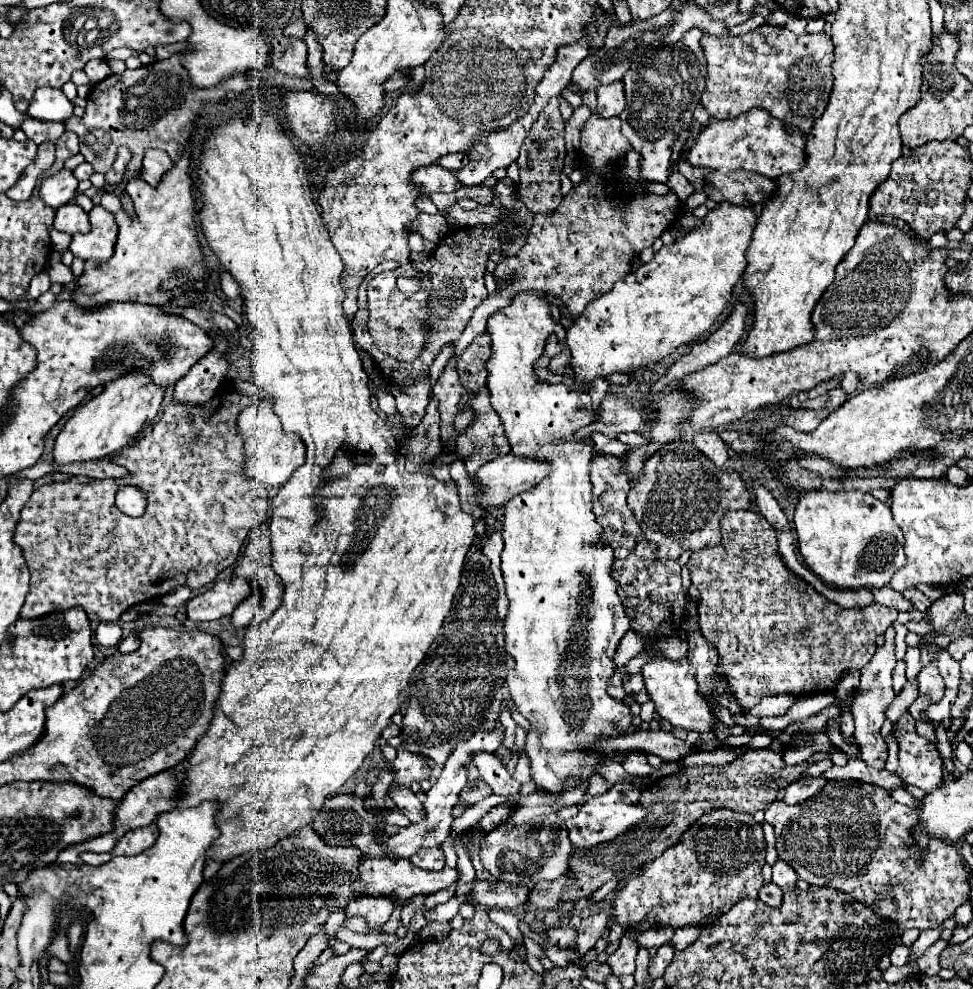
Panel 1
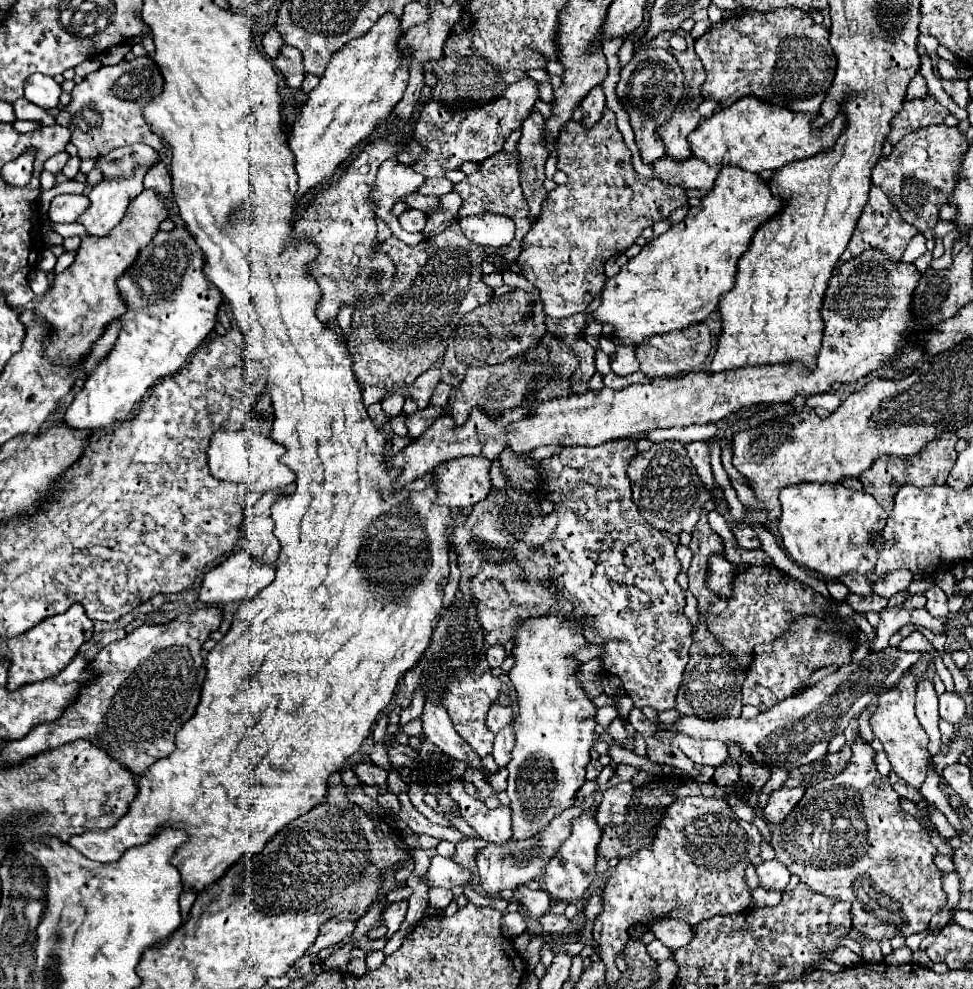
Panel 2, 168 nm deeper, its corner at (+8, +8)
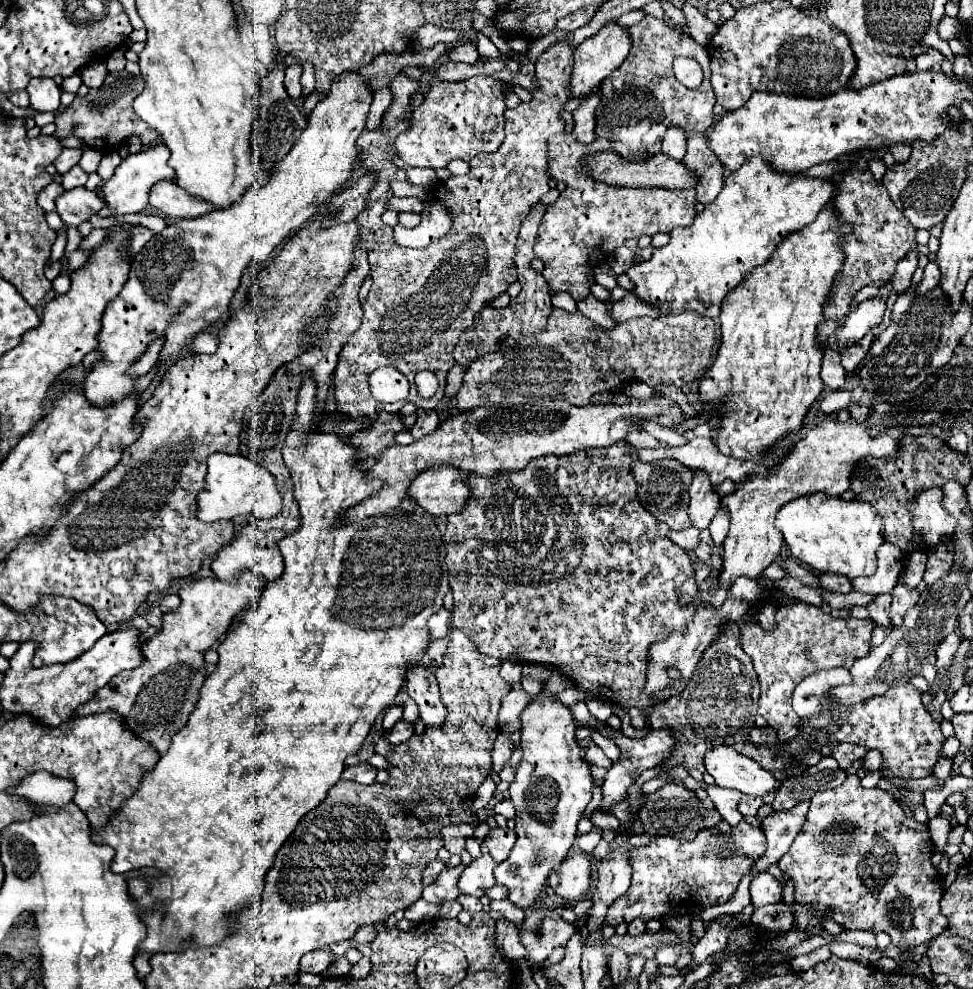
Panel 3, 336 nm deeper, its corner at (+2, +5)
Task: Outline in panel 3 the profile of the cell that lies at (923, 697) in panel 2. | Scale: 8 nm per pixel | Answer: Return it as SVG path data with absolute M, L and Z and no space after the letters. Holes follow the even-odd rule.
M940 758L940 760L936 762L934 776L936 776L936 778L940 778L940 780L946 780L946 778L950 776L950 772L952 772L952 764L954 764L954 760L952 760L952 758Z

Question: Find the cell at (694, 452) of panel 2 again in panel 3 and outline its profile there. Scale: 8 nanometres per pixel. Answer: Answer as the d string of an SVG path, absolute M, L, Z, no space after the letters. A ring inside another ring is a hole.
M696 470L688 492L690 492L688 516L696 528L704 530L710 526L710 522L720 506L720 496L714 492L714 486L712 486L706 470Z

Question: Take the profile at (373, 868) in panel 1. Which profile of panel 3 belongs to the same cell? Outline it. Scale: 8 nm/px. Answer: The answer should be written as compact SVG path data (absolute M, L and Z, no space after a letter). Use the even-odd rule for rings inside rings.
M482 854L480 858L472 860L470 866L466 866L464 874L458 880L458 890L460 894L470 894L470 896L484 896L484 890L494 886L494 868L498 862L492 860L490 854Z

